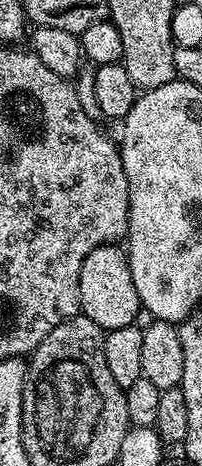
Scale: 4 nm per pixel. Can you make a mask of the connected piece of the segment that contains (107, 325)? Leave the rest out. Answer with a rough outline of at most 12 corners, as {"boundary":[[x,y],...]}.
{"boundary":[[100,245],[79,271],[81,313],[103,330],[142,312],[129,258]]}

